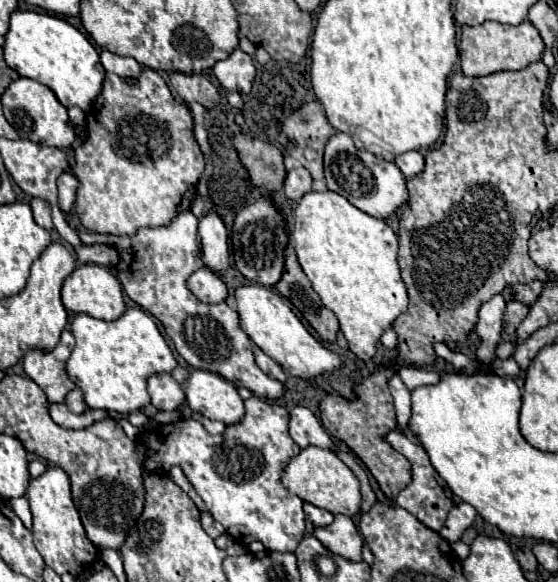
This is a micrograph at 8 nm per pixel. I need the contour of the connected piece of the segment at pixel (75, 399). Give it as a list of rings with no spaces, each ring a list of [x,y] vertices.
[[[74,388],[74,390],[70,390],[68,392],[68,396],[66,396],[66,400],[64,400],[64,404],[74,412],[74,414],[80,414],[80,412],[84,412],[88,406],[84,404],[84,398],[82,398],[82,392],[78,390],[78,388]]]

